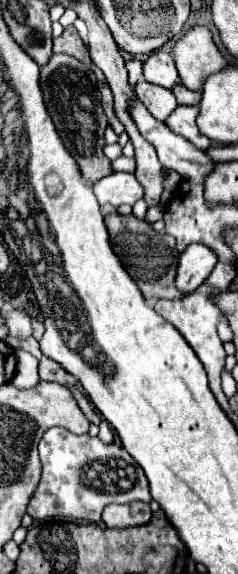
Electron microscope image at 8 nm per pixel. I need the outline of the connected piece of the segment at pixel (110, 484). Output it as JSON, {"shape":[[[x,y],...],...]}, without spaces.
{"shape":[[[51,427],[39,441],[39,455],[43,475],[27,507],[27,513],[35,521],[99,523],[103,509],[111,503],[151,501],[143,469],[123,447],[115,443],[107,445],[99,437],[75,435],[63,427]]]}

